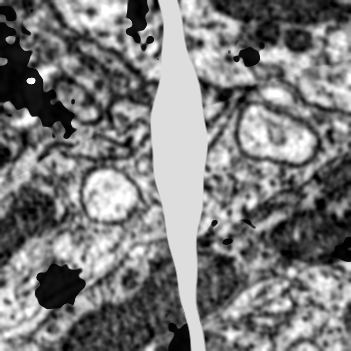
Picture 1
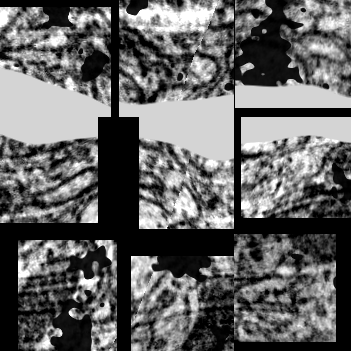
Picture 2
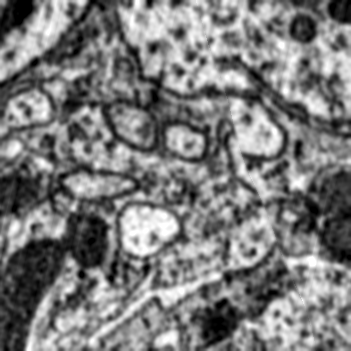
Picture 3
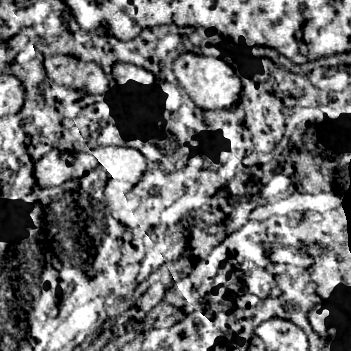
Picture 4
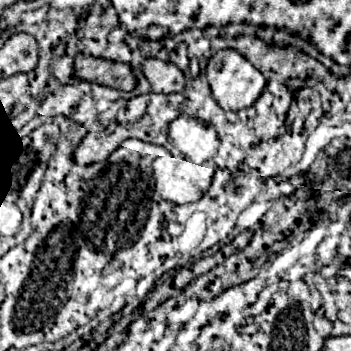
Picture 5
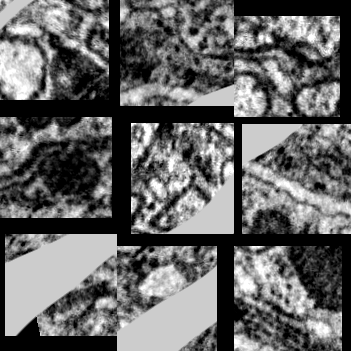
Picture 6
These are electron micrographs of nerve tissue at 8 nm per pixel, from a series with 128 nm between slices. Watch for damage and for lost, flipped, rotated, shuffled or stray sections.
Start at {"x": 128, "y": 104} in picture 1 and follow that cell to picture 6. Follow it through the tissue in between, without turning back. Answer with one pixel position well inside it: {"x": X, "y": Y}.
{"x": 321, "y": 102}

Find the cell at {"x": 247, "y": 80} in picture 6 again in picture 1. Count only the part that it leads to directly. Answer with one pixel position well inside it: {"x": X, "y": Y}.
{"x": 296, "y": 144}

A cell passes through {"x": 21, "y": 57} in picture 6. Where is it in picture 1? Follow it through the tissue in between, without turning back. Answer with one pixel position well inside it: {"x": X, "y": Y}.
{"x": 109, "y": 195}

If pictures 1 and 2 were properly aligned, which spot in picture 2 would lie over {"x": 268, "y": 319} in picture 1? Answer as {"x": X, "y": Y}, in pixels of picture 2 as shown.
{"x": 263, "y": 322}

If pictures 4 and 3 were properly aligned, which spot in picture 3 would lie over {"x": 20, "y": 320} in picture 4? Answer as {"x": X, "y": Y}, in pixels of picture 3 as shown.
{"x": 13, "y": 327}

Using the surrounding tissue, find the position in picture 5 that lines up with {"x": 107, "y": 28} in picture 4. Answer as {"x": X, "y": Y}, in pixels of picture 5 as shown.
{"x": 147, "y": 30}

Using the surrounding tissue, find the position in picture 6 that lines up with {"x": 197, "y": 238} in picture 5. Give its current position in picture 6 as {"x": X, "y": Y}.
{"x": 239, "y": 291}

